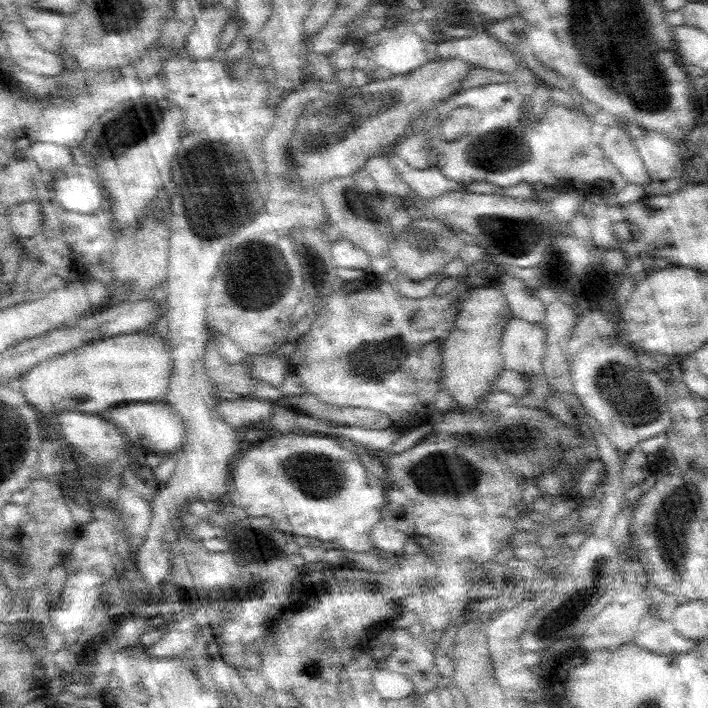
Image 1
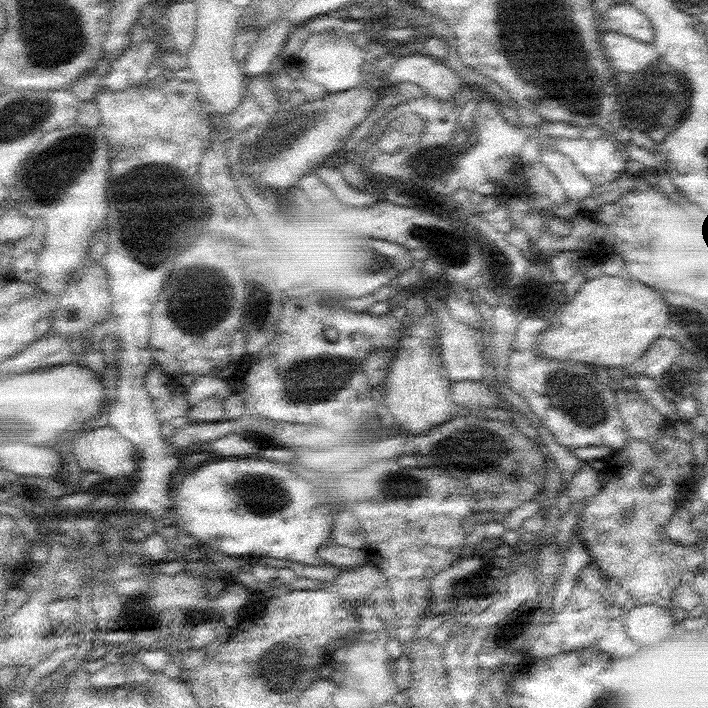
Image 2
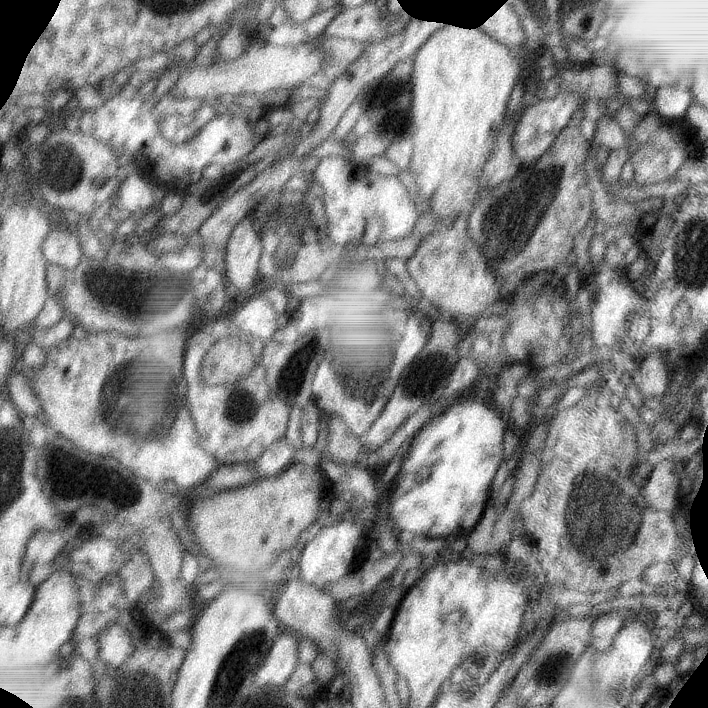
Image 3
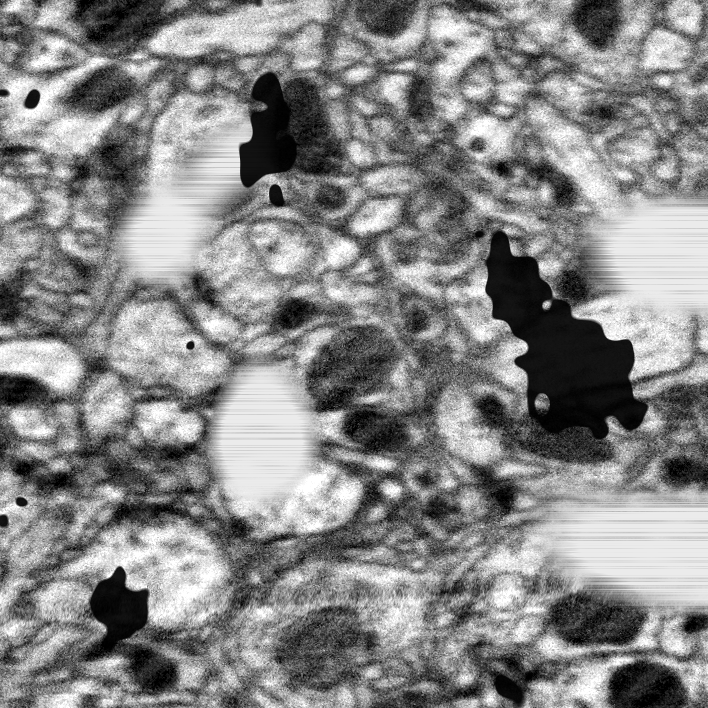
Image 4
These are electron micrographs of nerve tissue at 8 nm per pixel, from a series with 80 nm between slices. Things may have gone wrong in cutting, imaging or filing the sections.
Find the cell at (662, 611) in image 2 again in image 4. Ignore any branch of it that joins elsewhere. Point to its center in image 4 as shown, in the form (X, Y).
(679, 635)

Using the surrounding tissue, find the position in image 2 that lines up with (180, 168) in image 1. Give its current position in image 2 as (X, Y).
(118, 194)

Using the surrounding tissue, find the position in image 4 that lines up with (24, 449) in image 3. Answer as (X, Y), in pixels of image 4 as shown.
(120, 103)

